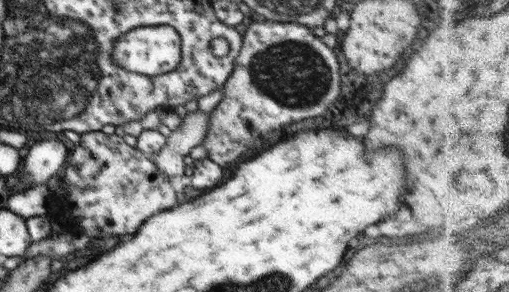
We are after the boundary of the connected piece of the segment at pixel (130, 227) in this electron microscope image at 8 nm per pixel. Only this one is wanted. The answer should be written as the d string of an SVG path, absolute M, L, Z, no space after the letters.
M102 130L83 133L81 140L75 144L74 150L69 152L67 164L57 183L64 183L62 196L53 196L49 201L48 217L52 223L64 216L69 219L66 229L71 227L77 233L88 237L100 239L100 237L124 237L133 235L138 228L152 215L160 211L166 211L170 207L178 205L178 197L170 184L168 177L164 176L149 155L132 147L117 134L108 135Z

